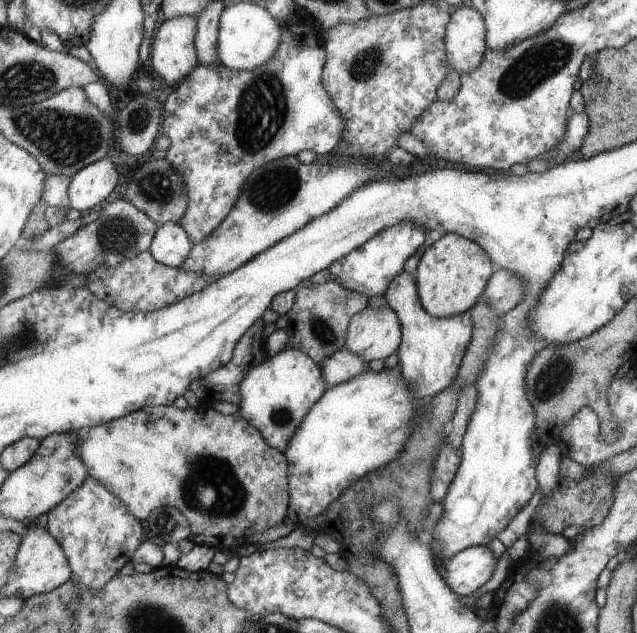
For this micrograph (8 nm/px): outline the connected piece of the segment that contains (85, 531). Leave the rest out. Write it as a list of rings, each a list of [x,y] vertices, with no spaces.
[[[88,475],[87,480],[80,488],[69,494],[64,501],[47,513],[48,530],[55,535],[64,553],[69,558],[72,567],[72,578],[69,580],[81,589],[87,591],[101,590],[113,576],[119,575],[119,570],[131,560],[131,554],[143,542],[149,540],[146,528],[143,528],[141,519],[129,510],[129,507],[113,492],[99,482],[97,478]]]

